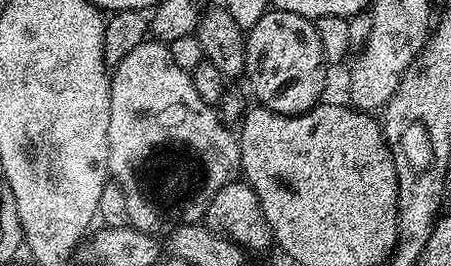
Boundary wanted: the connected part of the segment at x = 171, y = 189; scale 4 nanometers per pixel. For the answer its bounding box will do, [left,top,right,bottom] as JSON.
[107,39,239,234]

